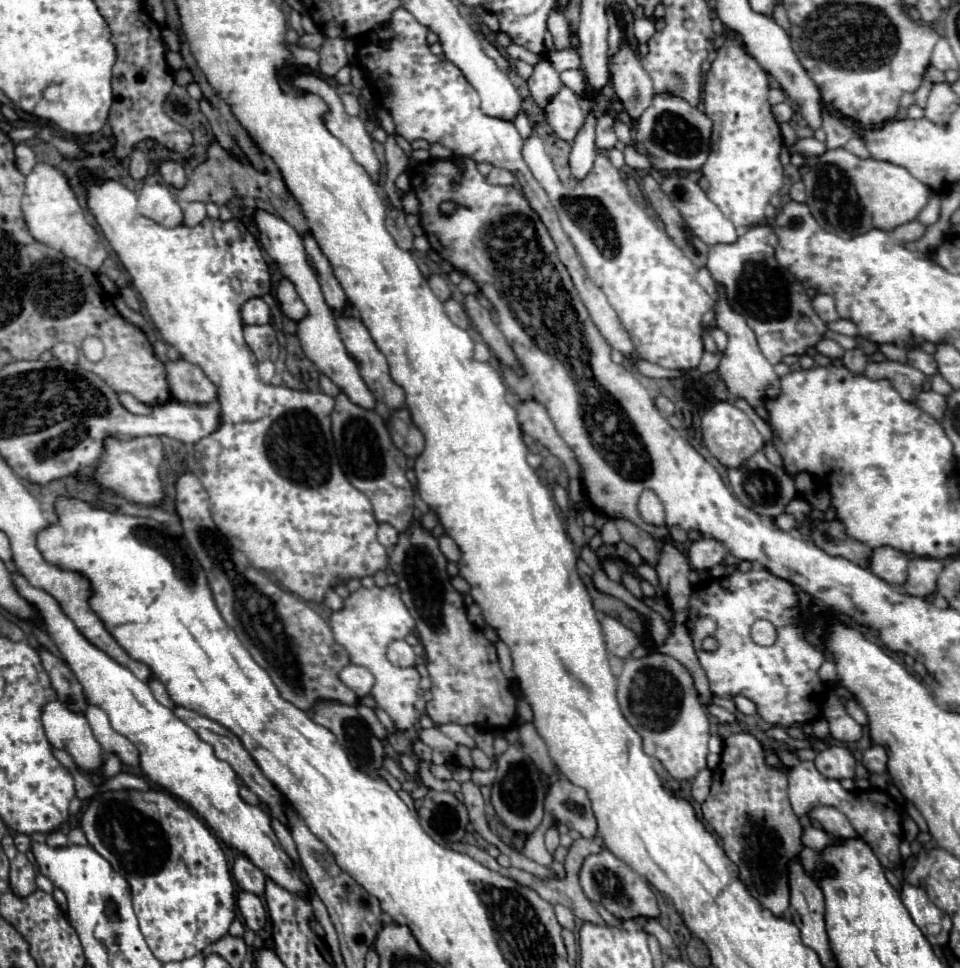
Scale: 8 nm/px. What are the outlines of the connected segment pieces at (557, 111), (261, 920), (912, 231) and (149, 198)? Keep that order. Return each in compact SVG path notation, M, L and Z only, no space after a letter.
M562 86L558 94L544 106L544 116L546 116L546 122L562 140L572 142L586 114L580 106L578 96L570 88Z
M242 890L238 894L238 908L250 930L258 932L266 924L266 910L264 910L262 900L256 894Z
M908 222L908 224L902 224L898 228L894 228L890 234L900 242L900 244L906 244L906 242L914 242L918 240L922 234L924 234L924 226L920 222Z
M144 184L138 194L138 212L150 220L160 220L162 226L174 228L182 224L182 208L164 184Z

